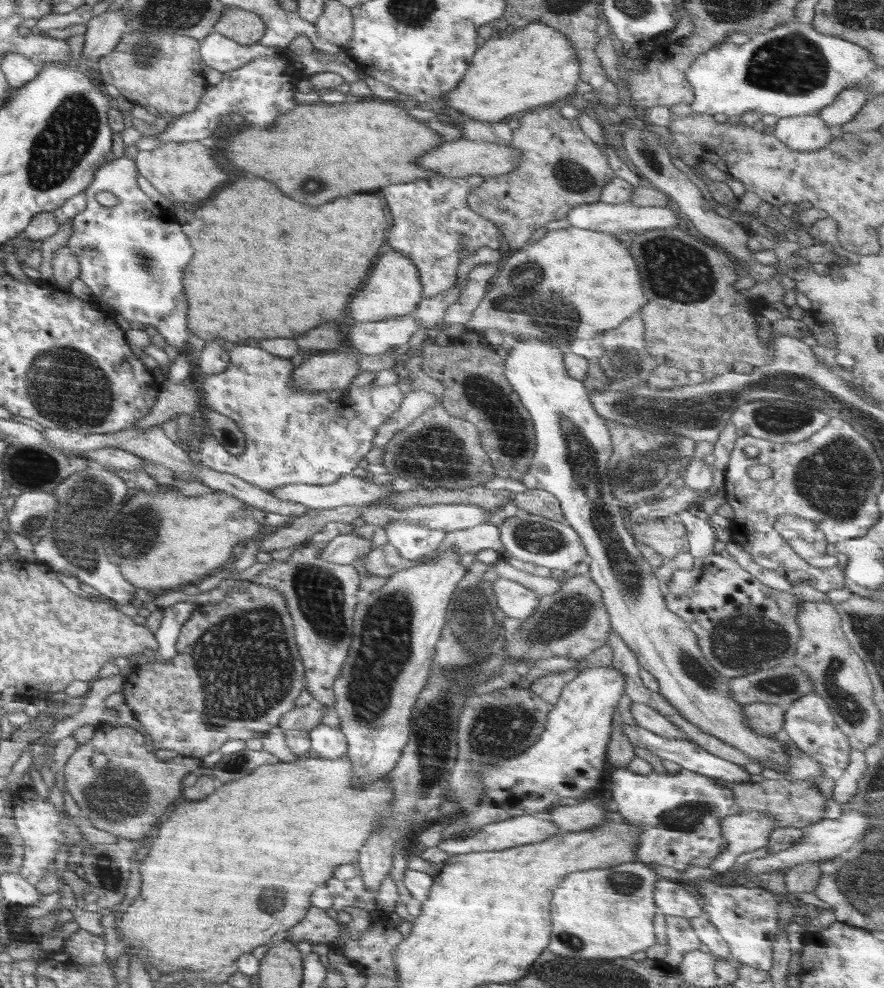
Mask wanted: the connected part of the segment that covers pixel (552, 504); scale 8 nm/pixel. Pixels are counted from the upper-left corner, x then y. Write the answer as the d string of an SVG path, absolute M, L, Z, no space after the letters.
M541 488L528 489L527 492L514 494L511 501L520 508L520 512L540 514L542 517L556 522L565 522L558 500L551 493Z

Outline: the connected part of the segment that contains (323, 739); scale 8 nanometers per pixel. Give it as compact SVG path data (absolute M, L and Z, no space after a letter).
M324 725L315 726L309 733L311 749L321 757L338 758L346 754L348 742L338 728Z

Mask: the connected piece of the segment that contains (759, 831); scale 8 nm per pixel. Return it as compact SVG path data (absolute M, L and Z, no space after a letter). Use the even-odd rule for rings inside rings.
M747 812L727 816L721 822L726 848L710 864L709 868L724 873L732 867L740 854L767 846L770 834L775 830L775 818L761 812Z

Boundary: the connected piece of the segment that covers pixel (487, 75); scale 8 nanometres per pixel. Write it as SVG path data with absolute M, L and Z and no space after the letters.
M540 22L530 23L515 30L514 34L501 32L498 37L487 38L470 61L462 80L443 100L463 116L463 121L484 123L504 122L518 114L542 108L562 100L576 91L579 61L574 47L566 35Z

